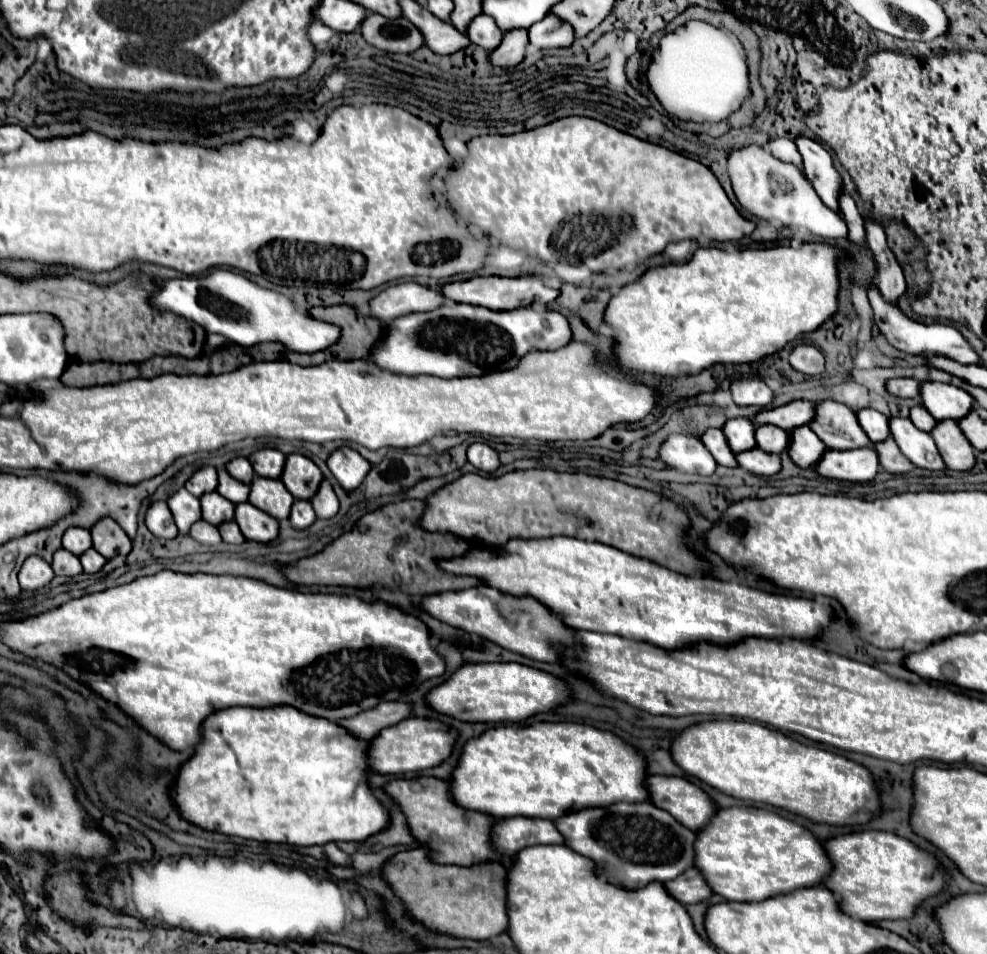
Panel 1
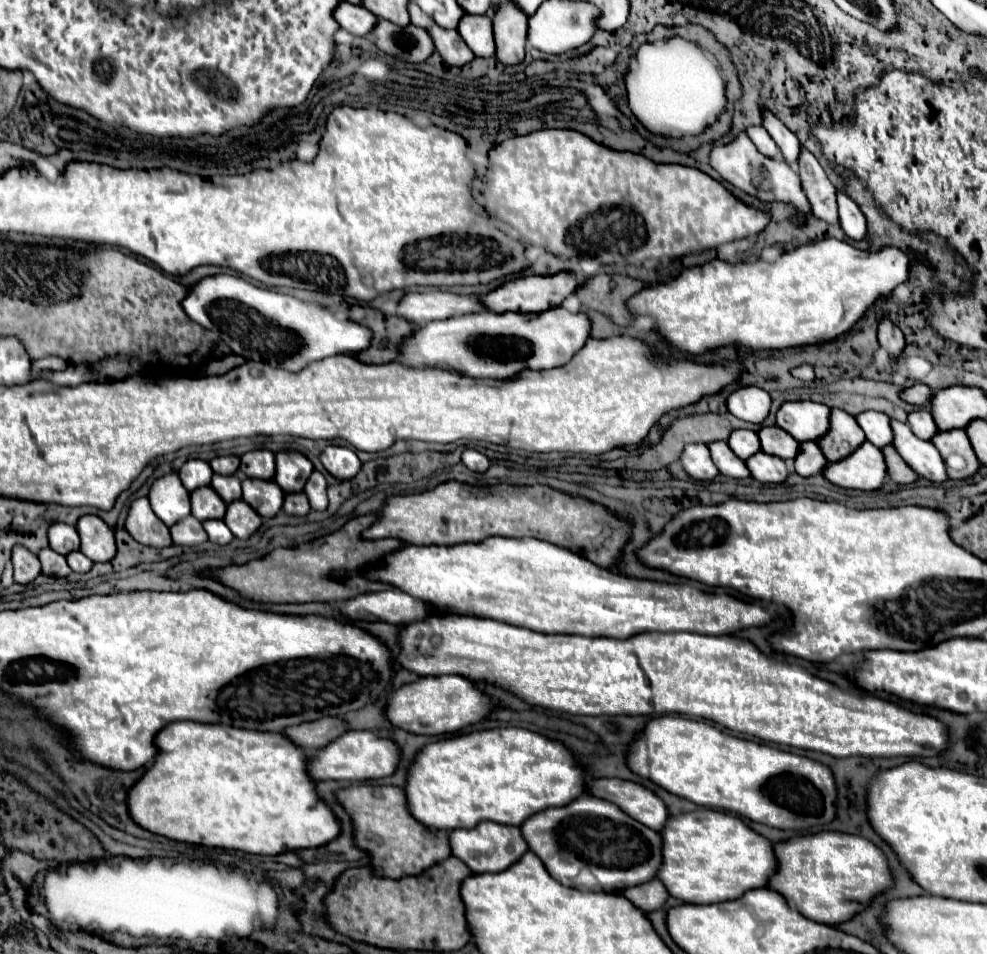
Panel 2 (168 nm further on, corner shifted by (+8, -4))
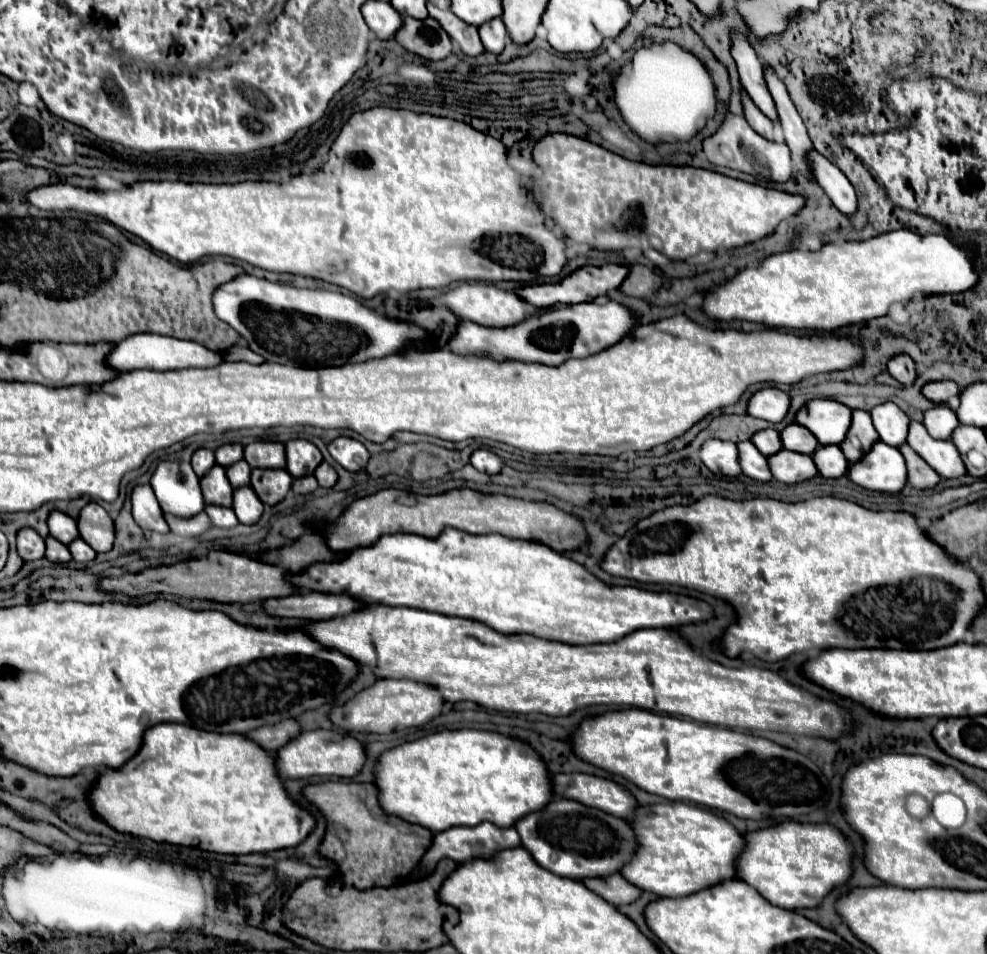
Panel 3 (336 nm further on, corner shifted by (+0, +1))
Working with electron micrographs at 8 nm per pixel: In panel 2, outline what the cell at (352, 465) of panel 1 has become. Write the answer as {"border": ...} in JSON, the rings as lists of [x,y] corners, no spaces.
{"border":[[[326,446],[320,454],[320,462],[338,480],[354,478],[362,466],[356,452],[346,446]]]}

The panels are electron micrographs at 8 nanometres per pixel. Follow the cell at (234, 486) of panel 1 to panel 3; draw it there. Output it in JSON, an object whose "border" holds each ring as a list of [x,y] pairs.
{"border":[[[238,461],[226,469],[226,477],[234,489],[250,485],[250,473],[252,473],[252,469],[250,469],[250,465],[246,465],[246,461]]]}

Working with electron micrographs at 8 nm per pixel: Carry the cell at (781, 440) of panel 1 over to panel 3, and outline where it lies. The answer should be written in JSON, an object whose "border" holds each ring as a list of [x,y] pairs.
{"border":[[[798,423],[788,425],[788,427],[780,433],[780,439],[782,439],[784,449],[796,451],[796,453],[804,453],[804,455],[812,455],[814,449],[818,447],[816,437],[814,437],[806,427],[802,427],[802,425],[798,425]]]}

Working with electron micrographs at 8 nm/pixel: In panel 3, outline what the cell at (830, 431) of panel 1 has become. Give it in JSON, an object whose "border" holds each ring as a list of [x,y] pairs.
{"border":[[[854,411],[852,413],[852,425],[850,425],[850,433],[846,435],[846,441],[840,443],[840,449],[842,453],[846,455],[846,459],[850,463],[858,461],[860,457],[864,457],[872,443],[878,441],[878,433],[872,425],[872,419],[870,419],[870,413],[868,411]]]}

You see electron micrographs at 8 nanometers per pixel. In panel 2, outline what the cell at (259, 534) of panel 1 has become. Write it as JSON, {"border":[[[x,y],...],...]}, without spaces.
{"border":[[[240,498],[238,502],[228,504],[224,522],[236,538],[248,540],[260,528],[262,518],[250,506],[246,506],[246,502]]]}

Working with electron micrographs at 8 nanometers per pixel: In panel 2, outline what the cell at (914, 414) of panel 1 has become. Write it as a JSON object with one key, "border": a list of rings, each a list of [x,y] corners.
{"border":[[[920,408],[920,410],[910,412],[908,414],[908,426],[922,440],[930,440],[938,432],[938,426],[934,422],[934,416],[926,408]]]}

